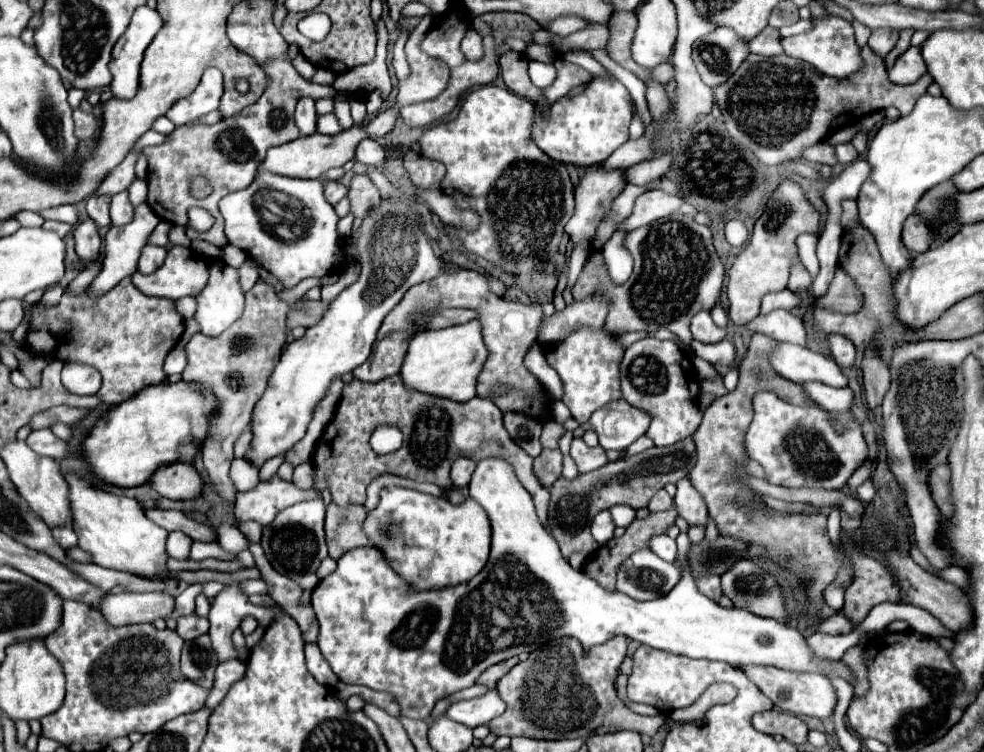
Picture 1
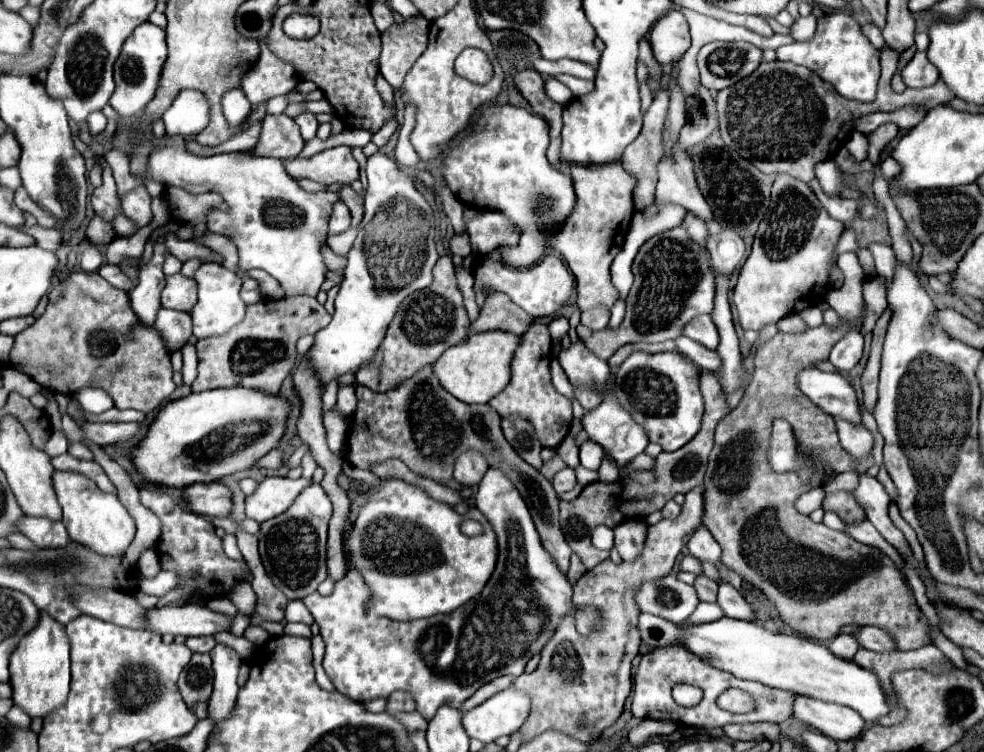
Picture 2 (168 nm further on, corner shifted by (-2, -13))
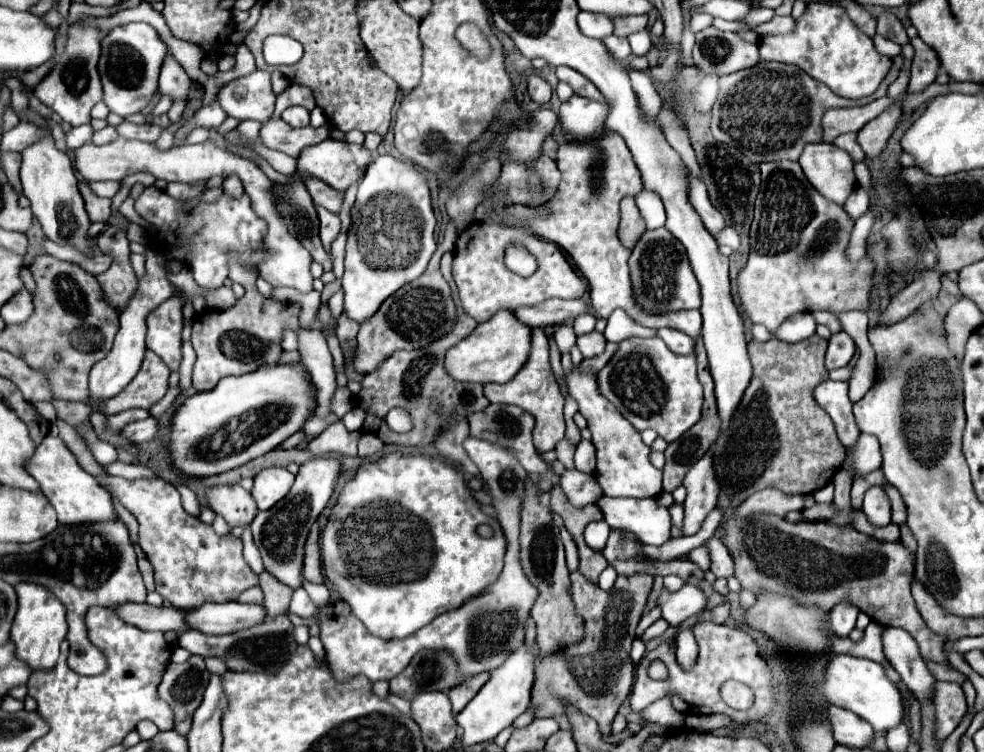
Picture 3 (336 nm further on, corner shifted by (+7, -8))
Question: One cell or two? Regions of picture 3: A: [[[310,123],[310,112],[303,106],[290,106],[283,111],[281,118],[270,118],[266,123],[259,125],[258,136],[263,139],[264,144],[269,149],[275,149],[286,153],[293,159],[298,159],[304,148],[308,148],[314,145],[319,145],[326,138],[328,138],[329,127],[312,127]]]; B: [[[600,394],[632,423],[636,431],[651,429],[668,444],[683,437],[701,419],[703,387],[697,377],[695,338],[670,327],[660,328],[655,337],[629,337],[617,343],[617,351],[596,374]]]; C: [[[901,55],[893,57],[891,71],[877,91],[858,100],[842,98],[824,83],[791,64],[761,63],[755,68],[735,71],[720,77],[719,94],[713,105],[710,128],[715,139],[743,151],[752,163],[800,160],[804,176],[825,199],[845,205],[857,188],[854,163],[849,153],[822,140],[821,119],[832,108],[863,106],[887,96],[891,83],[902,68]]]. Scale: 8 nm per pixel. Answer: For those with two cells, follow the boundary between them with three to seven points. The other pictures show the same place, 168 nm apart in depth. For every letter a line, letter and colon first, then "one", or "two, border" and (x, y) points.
A: two, border (280, 118), (294, 127), (308, 125)
B: two, border (656, 336), (673, 352), (680, 354), (694, 353)
C: two, border (821, 140), (808, 142), (800, 153), (800, 159)

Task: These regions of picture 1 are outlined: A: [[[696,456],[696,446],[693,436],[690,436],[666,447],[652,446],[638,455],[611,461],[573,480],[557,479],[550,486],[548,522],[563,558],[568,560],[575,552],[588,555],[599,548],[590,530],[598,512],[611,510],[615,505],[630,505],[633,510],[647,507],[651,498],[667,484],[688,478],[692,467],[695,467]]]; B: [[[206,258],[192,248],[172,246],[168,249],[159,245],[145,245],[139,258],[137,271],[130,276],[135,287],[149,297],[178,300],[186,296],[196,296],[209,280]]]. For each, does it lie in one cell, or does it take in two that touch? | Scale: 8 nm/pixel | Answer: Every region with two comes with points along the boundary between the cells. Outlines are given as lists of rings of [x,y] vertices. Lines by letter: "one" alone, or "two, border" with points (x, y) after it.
A: one
B: two, border (169, 249), (162, 263), (154, 271), (148, 274), (142, 274), (137, 271)

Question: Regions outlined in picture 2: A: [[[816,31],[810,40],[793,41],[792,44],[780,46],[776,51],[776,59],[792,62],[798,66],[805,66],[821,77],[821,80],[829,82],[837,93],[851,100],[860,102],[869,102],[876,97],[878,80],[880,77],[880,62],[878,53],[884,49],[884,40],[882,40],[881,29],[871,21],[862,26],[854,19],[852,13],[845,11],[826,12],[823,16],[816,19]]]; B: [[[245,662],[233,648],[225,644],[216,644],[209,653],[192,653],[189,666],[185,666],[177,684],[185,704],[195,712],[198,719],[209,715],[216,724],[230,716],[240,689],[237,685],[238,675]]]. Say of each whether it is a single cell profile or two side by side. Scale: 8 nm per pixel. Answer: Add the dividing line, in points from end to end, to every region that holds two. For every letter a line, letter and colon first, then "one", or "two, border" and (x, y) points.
A: two, border (861, 26), (861, 33), (873, 46), (879, 49)
B: two, border (209, 653), (213, 679), (207, 705), (208, 714)

